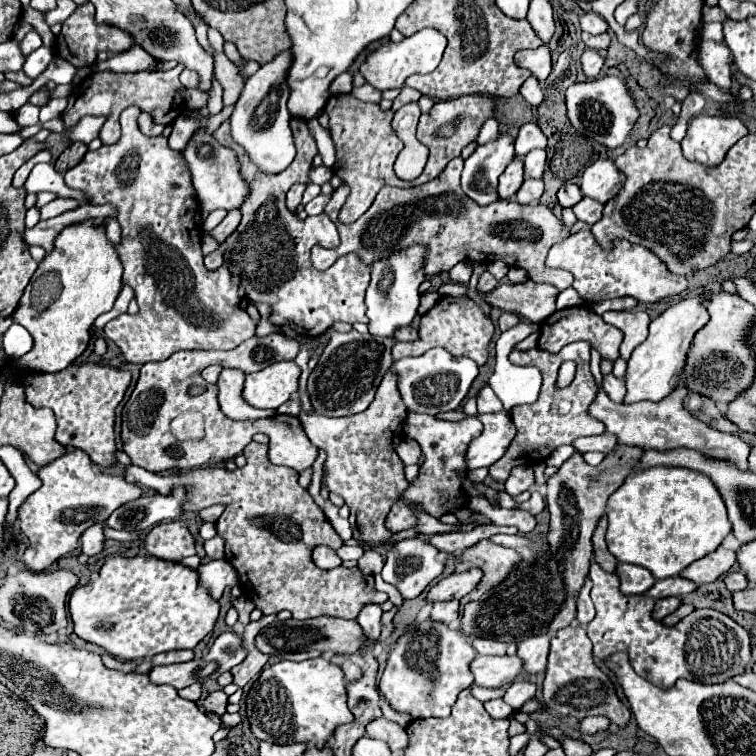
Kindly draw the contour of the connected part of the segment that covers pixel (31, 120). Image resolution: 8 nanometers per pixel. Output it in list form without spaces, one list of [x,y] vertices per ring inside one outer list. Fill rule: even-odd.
[[[26,103],[20,109],[17,110],[14,114],[16,122],[22,126],[33,126],[39,123],[37,117],[37,106]]]

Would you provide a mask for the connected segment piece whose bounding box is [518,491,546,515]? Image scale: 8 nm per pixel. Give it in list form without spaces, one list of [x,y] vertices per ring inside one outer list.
[[[534,491],[532,497],[530,497],[528,501],[524,501],[524,503],[520,503],[518,507],[524,509],[524,511],[530,511],[532,515],[538,515],[538,513],[546,507],[546,503],[544,503],[544,497],[542,497],[538,491]]]

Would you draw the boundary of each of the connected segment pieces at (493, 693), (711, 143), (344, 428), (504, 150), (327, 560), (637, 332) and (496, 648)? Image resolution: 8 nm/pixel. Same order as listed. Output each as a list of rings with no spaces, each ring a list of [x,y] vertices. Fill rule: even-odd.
[[[474,685],[474,687],[472,687],[472,695],[484,703],[484,701],[488,701],[488,699],[504,697],[506,689],[508,689],[508,685],[504,685],[502,689],[486,689],[486,687],[476,687],[476,685]]]
[[[698,115],[688,125],[688,133],[682,139],[682,151],[688,161],[714,167],[722,163],[728,149],[746,133],[748,127],[738,117]]]
[[[388,371],[370,407],[358,415],[330,419],[300,413],[300,421],[308,439],[328,453],[328,459],[324,463],[328,475],[324,483],[332,493],[342,495],[350,505],[348,520],[353,537],[374,545],[388,543],[388,537],[392,533],[386,529],[384,519],[390,507],[402,497],[402,491],[410,485],[404,477],[404,463],[394,449],[396,443],[404,441],[404,421],[408,415],[396,383],[398,375],[394,375],[394,371]]]
[[[500,133],[498,139],[486,145],[478,145],[476,151],[464,163],[464,193],[478,205],[498,201],[498,177],[504,173],[504,169],[514,157],[514,137],[510,133]]]
[[[318,545],[314,547],[312,551],[312,559],[314,563],[320,567],[320,569],[332,569],[332,567],[338,567],[342,563],[342,559],[338,557],[338,553],[326,545]]]
[[[640,309],[606,311],[606,313],[602,313],[602,319],[606,323],[612,323],[614,327],[622,329],[624,341],[620,345],[620,357],[624,357],[624,359],[628,359],[630,353],[648,337],[650,317],[648,317],[648,313],[644,313]]]
[[[474,637],[474,649],[476,649],[478,655],[504,655],[506,653],[506,643],[496,641],[496,639]]]

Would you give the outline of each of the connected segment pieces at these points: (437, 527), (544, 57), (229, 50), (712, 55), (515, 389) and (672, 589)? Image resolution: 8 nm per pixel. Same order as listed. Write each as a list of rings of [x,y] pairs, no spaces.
[[[420,513],[420,525],[418,525],[418,531],[420,533],[426,533],[426,535],[436,535],[436,533],[446,533],[446,531],[452,531],[456,527],[452,525],[444,525],[440,523],[438,519],[426,515],[426,513]]]
[[[546,45],[532,49],[532,51],[518,51],[514,57],[518,67],[528,69],[538,81],[546,81],[546,77],[552,71],[552,61],[550,61],[550,49]]]
[[[224,43],[224,53],[226,53],[226,57],[238,67],[238,69],[242,69],[244,65],[246,65],[246,61],[240,57],[240,53],[238,53],[238,49],[236,49],[236,45],[234,43]]]
[[[702,41],[698,57],[700,57],[700,63],[702,63],[708,79],[714,81],[718,87],[728,89],[730,81],[732,81],[732,65],[734,65],[732,51],[724,43]]]
[[[520,321],[516,327],[508,329],[506,333],[502,333],[496,341],[496,369],[490,377],[490,387],[494,389],[494,393],[500,397],[500,401],[504,403],[504,411],[506,415],[510,415],[512,407],[516,405],[524,405],[524,403],[534,403],[538,399],[538,393],[540,393],[540,385],[542,385],[542,375],[540,375],[540,370],[534,366],[516,366],[512,365],[508,361],[508,355],[510,351],[514,349],[514,345],[522,339],[526,339],[528,335],[536,333],[538,331],[538,325],[534,323],[526,323],[526,321]]]
[[[670,577],[670,579],[658,579],[646,591],[646,595],[652,599],[664,599],[664,597],[680,597],[692,591],[696,591],[696,585],[692,581],[682,579],[682,577]]]

